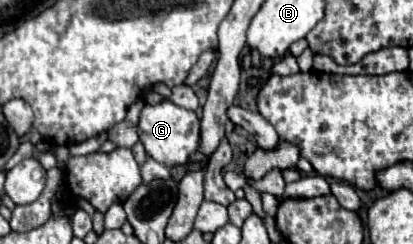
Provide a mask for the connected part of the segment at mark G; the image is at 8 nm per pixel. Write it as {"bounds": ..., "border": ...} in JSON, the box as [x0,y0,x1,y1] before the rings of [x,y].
{"bounds":[138,100,200,166],"border":[[[162,100],[158,104],[144,104],[140,112],[140,122],[138,122],[138,136],[140,142],[144,144],[146,152],[150,158],[154,158],[160,164],[166,166],[178,166],[186,164],[190,154],[198,150],[200,142],[200,120],[196,112],[186,110],[170,100]]]}

